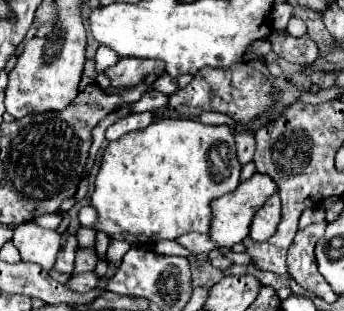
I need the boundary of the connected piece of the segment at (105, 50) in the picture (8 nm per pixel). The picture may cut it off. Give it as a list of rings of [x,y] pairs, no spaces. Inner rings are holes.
[[[100,46],[98,48],[98,52],[96,52],[96,70],[98,72],[102,72],[102,70],[106,70],[108,66],[112,66],[112,64],[116,64],[116,60],[118,60],[118,54],[110,48],[110,46]]]

